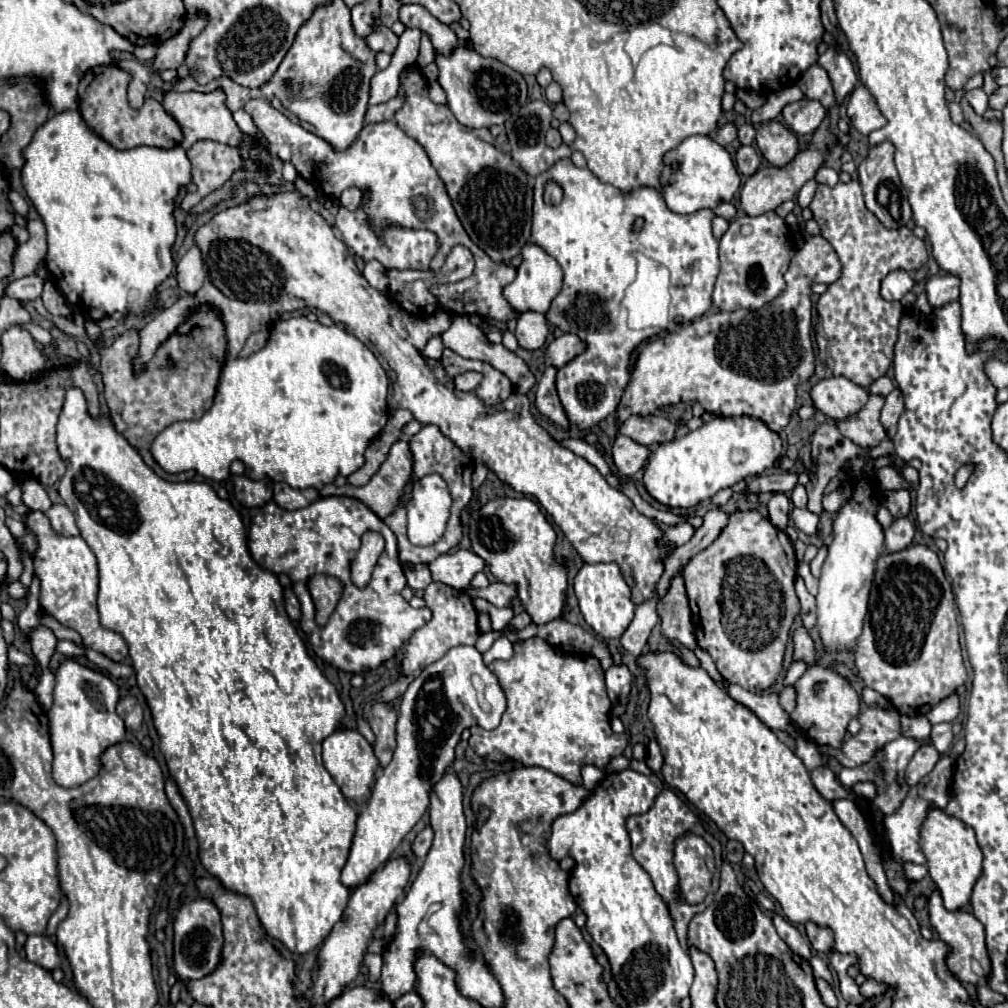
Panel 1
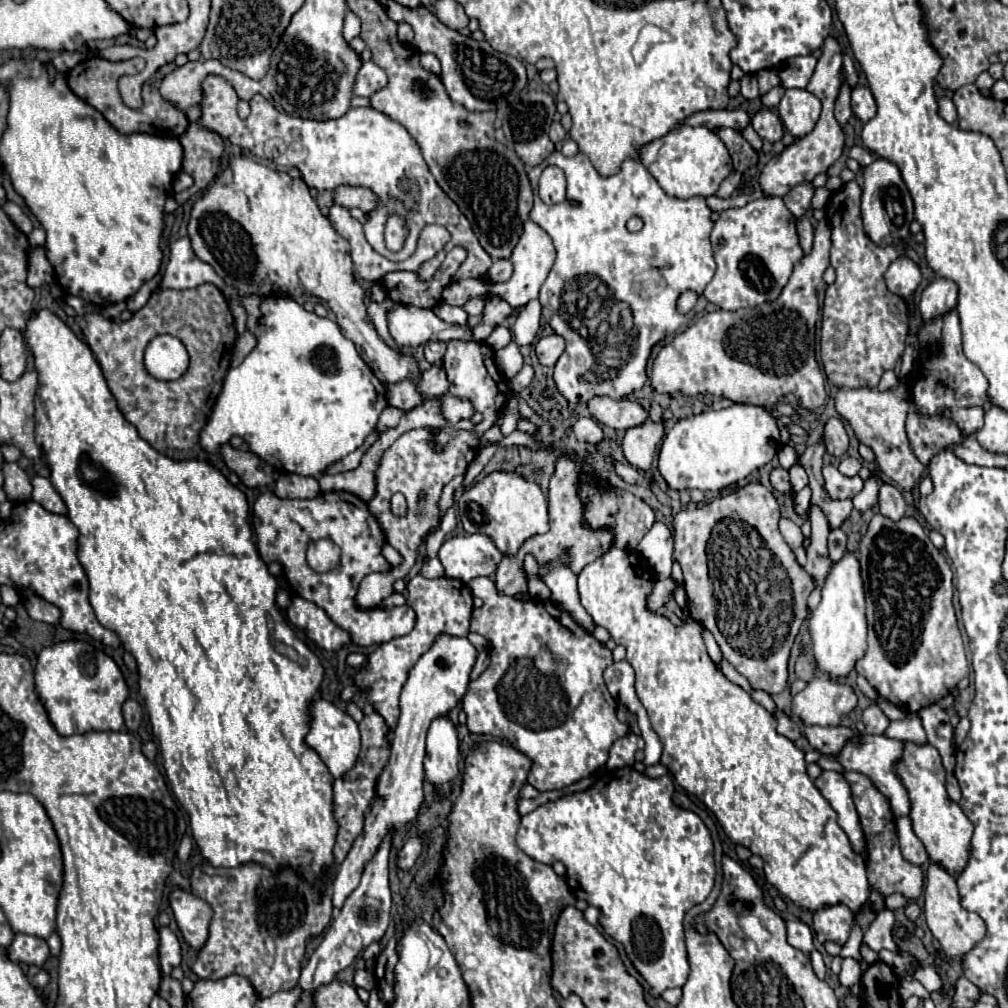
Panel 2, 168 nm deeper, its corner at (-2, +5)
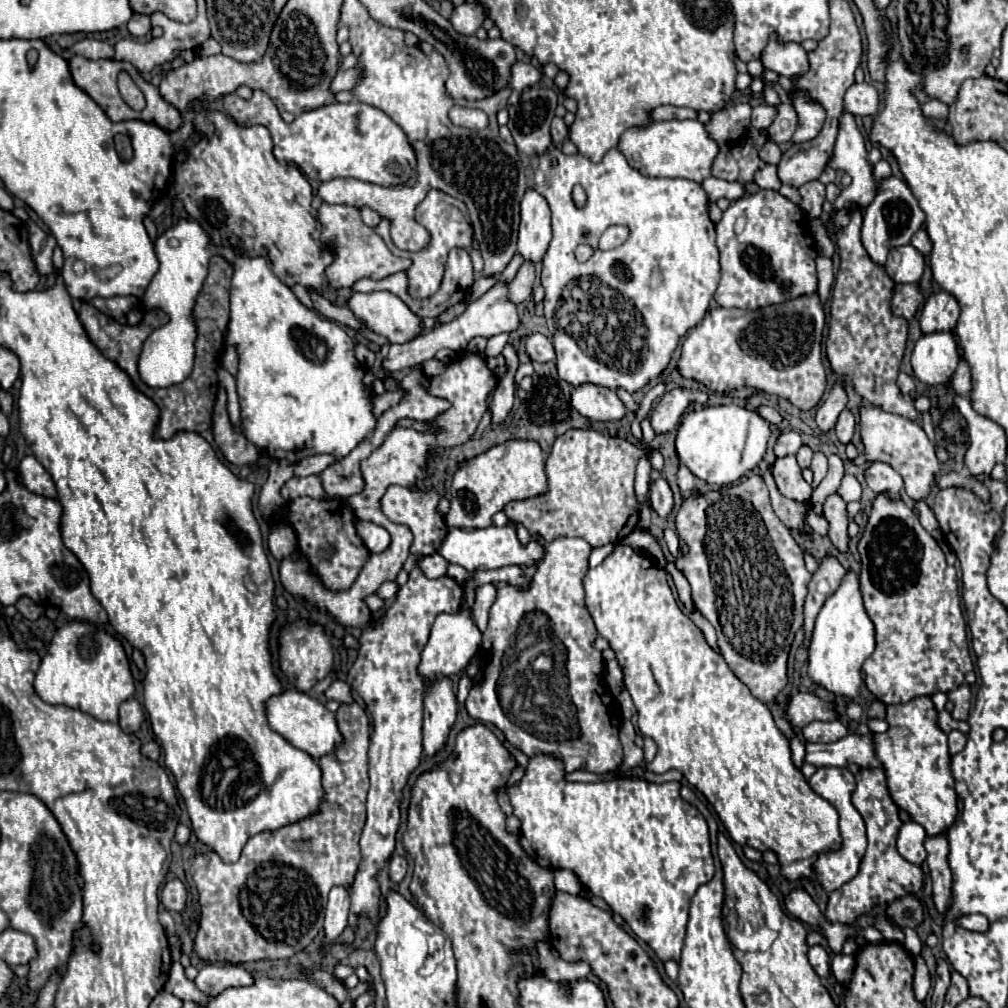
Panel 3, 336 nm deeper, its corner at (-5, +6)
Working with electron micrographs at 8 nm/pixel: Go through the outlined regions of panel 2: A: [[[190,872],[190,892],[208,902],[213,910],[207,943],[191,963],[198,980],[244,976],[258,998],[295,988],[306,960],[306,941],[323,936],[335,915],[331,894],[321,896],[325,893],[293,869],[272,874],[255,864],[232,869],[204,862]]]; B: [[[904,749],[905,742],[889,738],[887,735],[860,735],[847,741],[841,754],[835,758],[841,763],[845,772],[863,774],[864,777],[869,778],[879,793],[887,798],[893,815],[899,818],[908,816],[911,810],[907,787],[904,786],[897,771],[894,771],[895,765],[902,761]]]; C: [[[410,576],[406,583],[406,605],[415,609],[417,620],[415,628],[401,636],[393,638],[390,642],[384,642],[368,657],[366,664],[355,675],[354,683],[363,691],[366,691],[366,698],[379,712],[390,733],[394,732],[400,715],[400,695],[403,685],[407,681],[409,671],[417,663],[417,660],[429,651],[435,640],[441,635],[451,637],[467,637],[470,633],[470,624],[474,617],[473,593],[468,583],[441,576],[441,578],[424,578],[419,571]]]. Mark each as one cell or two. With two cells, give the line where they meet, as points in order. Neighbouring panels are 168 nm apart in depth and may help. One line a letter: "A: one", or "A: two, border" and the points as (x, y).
A: one
B: one
C: one

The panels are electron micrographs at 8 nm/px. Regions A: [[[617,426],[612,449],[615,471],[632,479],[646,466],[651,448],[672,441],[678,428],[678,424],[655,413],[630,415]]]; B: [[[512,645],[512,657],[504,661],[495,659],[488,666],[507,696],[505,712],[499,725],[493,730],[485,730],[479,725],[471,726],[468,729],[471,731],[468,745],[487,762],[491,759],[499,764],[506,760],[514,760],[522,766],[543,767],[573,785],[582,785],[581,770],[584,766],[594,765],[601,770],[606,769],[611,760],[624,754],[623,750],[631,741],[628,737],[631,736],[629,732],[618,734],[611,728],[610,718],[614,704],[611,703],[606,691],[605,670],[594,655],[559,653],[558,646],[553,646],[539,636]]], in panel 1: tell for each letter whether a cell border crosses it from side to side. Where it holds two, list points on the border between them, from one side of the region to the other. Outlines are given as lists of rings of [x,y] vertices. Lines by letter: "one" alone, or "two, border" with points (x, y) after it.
A: two, border (617, 434), (629, 436), (650, 448)
B: one

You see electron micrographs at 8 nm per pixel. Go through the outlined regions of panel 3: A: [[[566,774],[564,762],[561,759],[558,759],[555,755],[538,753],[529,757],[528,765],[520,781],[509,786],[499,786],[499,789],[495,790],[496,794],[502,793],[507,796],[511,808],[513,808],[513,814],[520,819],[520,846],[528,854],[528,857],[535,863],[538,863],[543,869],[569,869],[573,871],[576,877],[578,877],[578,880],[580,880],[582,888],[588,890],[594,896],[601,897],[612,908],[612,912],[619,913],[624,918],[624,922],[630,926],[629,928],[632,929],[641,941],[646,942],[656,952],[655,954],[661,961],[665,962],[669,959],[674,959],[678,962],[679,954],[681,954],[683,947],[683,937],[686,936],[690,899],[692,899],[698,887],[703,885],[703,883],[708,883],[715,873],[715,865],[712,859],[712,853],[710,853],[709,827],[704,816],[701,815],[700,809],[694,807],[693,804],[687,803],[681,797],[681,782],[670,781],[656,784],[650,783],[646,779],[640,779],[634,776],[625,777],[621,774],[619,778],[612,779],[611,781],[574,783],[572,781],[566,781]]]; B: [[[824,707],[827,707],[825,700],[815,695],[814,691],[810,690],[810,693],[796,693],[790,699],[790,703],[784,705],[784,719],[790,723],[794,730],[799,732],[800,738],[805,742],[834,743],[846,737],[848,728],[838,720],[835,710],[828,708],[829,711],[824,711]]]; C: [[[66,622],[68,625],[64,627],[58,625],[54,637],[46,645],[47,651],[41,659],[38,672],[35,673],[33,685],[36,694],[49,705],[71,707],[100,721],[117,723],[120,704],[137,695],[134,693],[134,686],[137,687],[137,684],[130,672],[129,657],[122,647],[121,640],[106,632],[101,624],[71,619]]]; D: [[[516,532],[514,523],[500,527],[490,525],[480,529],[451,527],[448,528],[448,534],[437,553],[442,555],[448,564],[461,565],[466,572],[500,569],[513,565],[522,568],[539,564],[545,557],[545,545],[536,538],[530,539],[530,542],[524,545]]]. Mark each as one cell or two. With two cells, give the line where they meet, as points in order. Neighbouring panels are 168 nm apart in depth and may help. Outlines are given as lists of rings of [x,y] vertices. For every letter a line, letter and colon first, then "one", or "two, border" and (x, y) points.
A: one
B: two, border (836, 718), (831, 720), (812, 720), (799, 732)
C: one
D: one

